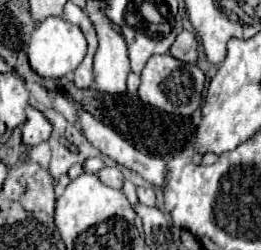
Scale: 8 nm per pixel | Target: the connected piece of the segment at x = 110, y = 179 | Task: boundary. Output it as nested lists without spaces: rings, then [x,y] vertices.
[[[103,167],[97,175],[99,175],[99,179],[101,179],[105,185],[115,187],[115,189],[121,189],[121,185],[123,185],[123,181],[125,181],[125,175],[121,173],[119,167]]]

